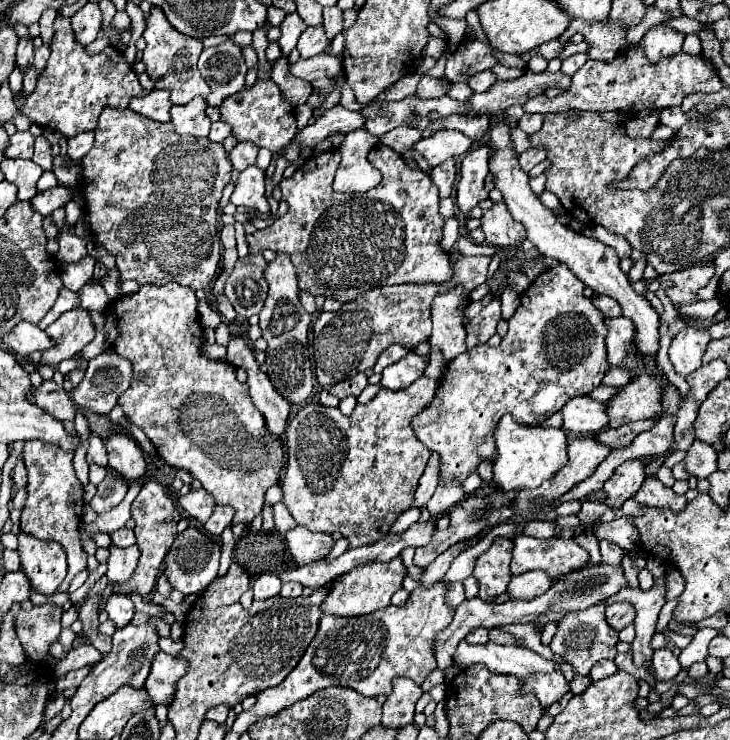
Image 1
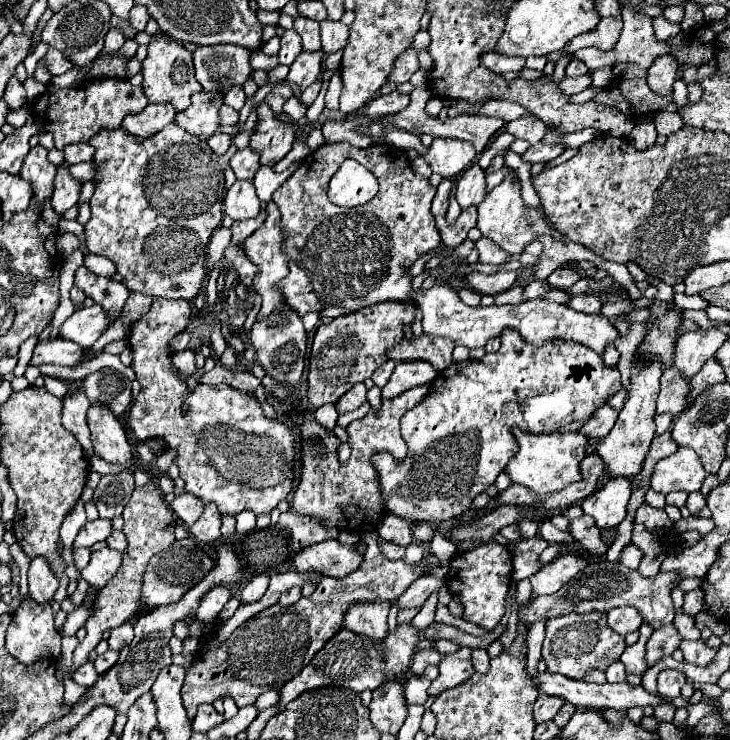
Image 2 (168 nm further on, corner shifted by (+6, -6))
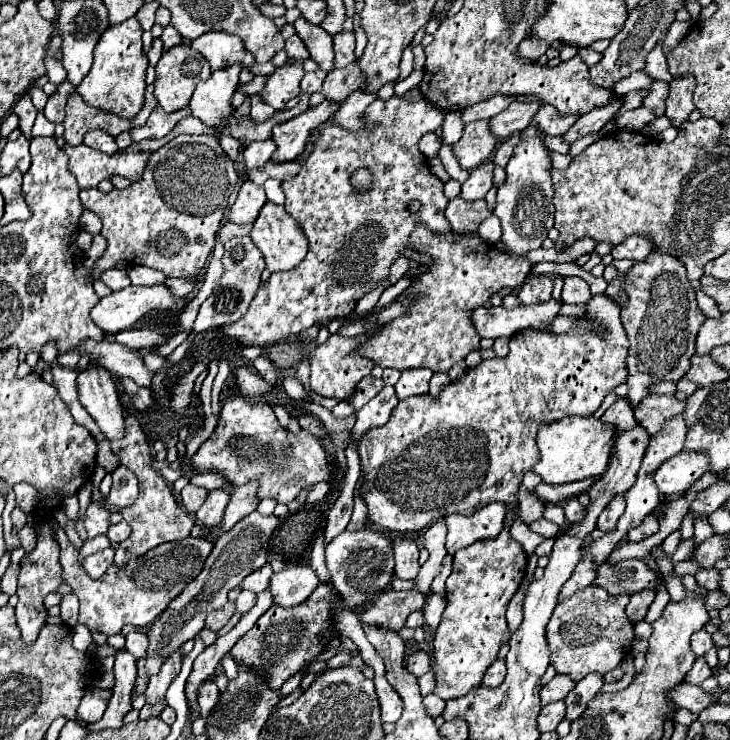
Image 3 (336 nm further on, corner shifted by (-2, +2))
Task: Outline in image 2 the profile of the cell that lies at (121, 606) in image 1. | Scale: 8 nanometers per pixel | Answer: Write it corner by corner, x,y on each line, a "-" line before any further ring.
125,622
117,628
111,630
111,636
109,636
109,648
111,650
121,650
125,648
125,644
129,644
133,640
133,624
131,622

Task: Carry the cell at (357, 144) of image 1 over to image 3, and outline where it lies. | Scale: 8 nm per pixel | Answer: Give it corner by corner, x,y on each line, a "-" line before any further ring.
357,168
351,174
351,186
357,188
357,192
369,192
373,182
373,174
369,172
369,168

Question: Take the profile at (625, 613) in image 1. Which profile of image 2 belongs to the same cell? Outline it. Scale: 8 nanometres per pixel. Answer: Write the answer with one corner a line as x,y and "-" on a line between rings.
613,608
609,614
607,614
607,624
609,628
613,628
617,634
625,636
629,632
635,632
641,624
643,624
643,618
641,614
635,610
635,608

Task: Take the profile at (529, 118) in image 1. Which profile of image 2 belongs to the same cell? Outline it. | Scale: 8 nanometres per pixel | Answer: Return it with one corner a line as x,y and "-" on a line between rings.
523,116
523,118
517,118
517,120
509,122
509,124
505,126
505,130
507,130
509,134
513,134
515,138
527,140
529,144
541,142
543,136
545,136
545,132
547,132
545,124
543,124
539,118
535,118
535,116

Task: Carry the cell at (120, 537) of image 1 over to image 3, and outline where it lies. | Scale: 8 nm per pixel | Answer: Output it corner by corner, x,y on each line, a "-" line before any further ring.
119,522
119,524
115,524
115,526
109,528
107,536
109,536
109,540
111,540
113,544
119,544
119,542
123,542
123,540
129,538
129,532
131,532
129,524
127,524
127,522

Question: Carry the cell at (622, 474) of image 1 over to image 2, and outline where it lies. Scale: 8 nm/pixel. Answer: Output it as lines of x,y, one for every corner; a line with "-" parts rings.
617,478
609,480
601,490
593,492
589,498
581,502
581,508
587,516
591,516
597,528
615,528
623,522
627,514
627,502
631,498
629,480

